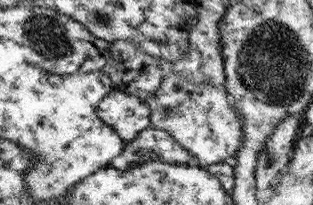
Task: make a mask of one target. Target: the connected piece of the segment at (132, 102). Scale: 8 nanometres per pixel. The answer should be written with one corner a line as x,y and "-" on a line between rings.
113,91
101,101
100,117
120,132
126,144
152,126
152,105
140,96
123,91

